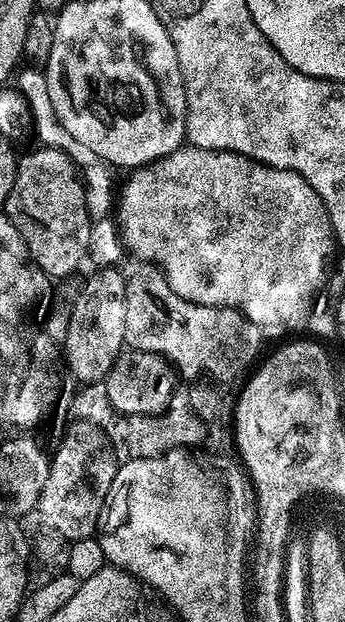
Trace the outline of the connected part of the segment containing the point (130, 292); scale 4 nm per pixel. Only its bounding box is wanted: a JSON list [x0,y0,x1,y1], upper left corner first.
[125,262,263,381]

